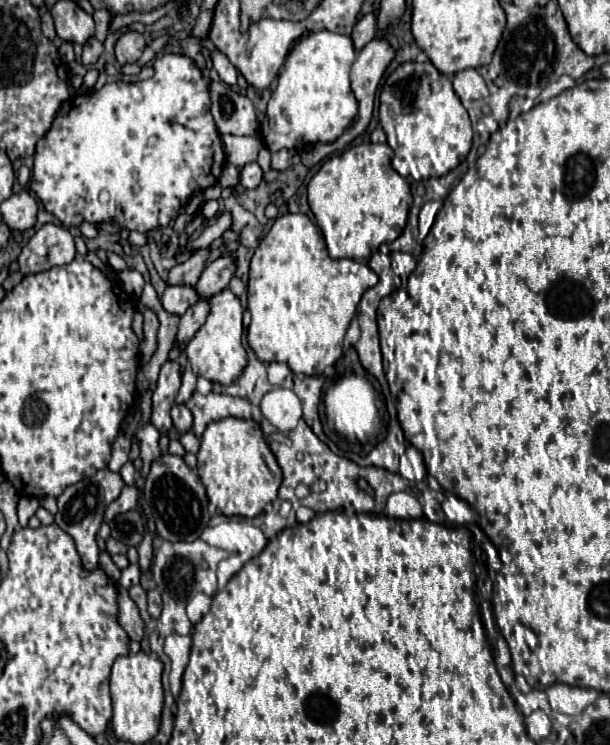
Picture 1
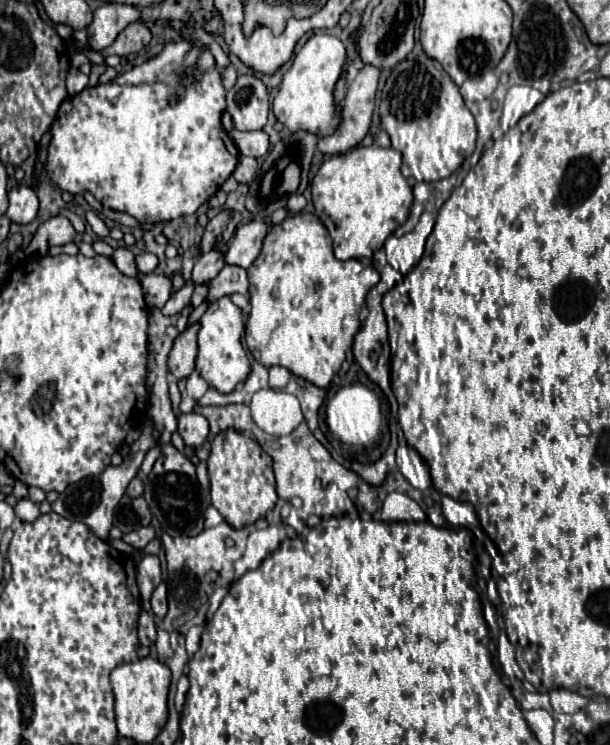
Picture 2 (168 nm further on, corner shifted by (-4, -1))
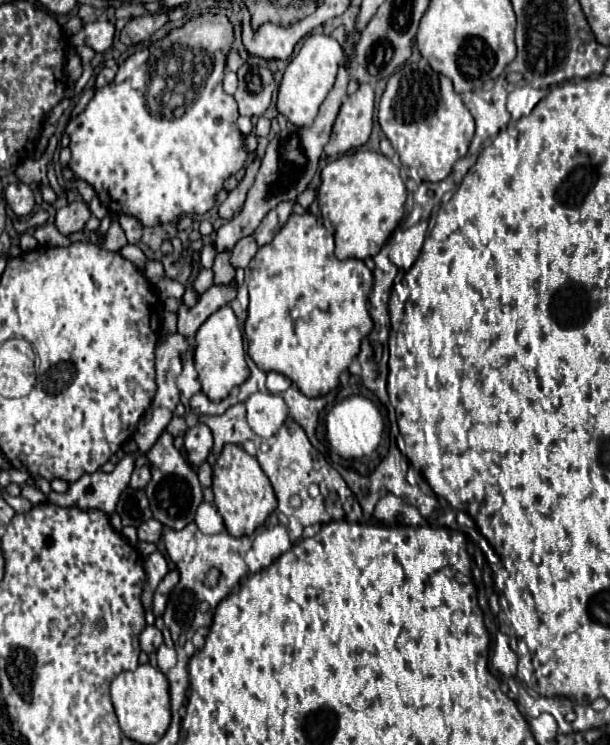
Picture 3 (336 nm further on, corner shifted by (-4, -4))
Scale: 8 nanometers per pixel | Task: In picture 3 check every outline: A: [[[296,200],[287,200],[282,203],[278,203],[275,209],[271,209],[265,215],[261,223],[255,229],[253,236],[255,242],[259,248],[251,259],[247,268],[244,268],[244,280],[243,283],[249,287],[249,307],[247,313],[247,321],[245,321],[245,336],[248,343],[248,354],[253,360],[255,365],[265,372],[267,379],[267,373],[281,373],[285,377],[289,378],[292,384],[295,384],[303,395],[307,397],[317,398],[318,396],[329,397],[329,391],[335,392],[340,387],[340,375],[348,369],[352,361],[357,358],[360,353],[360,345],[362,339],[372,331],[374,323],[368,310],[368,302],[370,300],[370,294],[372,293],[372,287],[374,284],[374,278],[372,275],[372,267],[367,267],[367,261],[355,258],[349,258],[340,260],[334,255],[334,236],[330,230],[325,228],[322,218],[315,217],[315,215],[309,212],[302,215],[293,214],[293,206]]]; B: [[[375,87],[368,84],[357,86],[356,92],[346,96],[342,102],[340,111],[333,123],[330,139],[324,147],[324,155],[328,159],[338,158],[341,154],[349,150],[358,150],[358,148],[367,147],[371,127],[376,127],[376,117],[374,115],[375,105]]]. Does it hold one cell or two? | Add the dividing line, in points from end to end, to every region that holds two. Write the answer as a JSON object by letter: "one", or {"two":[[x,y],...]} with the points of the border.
{"A":{"two":[[292,213],[270,241],[260,248]]},"B":"one"}

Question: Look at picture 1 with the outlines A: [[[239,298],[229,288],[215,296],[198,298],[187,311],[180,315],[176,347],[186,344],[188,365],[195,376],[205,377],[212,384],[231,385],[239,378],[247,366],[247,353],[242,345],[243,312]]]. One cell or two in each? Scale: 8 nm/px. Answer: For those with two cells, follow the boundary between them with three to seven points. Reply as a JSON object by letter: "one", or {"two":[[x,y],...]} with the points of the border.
{"A":{"two":[[212,296],[204,321],[185,343]]}}

